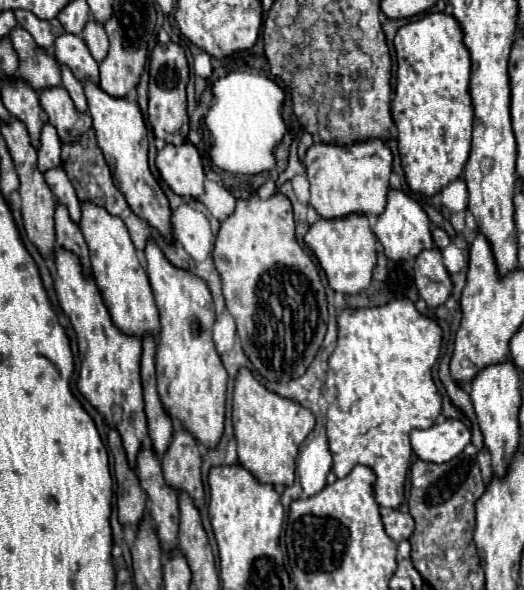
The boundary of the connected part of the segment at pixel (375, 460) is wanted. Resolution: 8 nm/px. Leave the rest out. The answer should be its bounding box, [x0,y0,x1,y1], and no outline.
[322,299,442,509]

